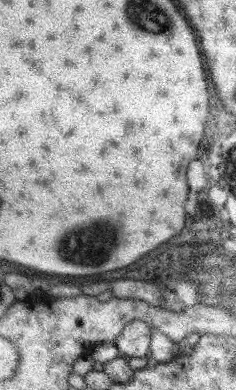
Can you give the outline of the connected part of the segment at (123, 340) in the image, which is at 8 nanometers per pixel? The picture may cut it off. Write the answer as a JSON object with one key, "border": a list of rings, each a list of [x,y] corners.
{"border":[[[133,320],[123,328],[114,342],[120,356],[143,358],[149,352],[151,327],[143,320]]]}

